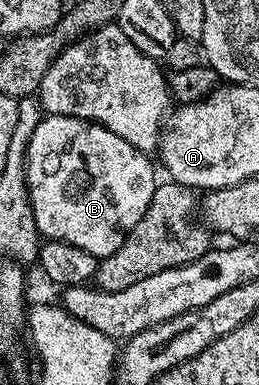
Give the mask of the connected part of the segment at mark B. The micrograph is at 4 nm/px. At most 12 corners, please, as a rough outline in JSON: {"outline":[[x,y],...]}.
{"outline":[[43,117],[26,150],[39,236],[98,260],[150,208],[147,152]]}

